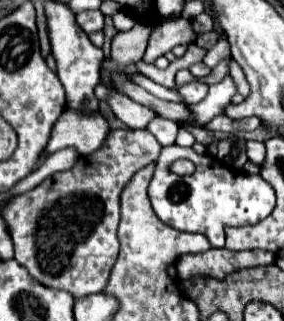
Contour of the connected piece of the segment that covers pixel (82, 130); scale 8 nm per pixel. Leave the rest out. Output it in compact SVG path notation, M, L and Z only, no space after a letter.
M66 109L52 129L46 153L56 153L64 147L76 147L80 155L90 155L102 147L102 141L106 141L108 133L108 121L100 111L86 115L86 111Z

